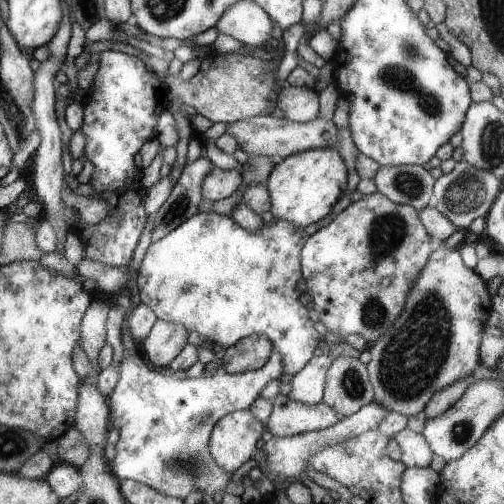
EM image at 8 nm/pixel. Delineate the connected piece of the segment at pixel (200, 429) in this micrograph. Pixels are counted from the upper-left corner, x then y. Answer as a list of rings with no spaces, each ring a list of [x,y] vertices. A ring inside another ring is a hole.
[[[133,272],[126,286],[131,290],[129,298],[133,304],[124,312],[121,326],[124,358],[120,362],[118,382],[108,398],[110,418],[119,434],[110,468],[117,478],[145,484],[178,500],[186,500],[196,490],[219,498],[233,474],[218,466],[210,451],[213,428],[227,414],[249,409],[268,383],[280,380],[286,372],[282,364],[284,358],[274,350],[262,368],[242,374],[230,374],[222,366],[213,375],[198,378],[180,379],[162,374],[144,358],[126,326],[128,314],[142,303],[136,276],[138,273]]]

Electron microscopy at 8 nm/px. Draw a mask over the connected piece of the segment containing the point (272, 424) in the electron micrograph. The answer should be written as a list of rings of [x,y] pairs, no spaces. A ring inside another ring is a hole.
[[[279,393],[273,398],[273,409],[266,420],[266,428],[270,437],[284,438],[332,426],[342,418],[322,401],[304,404]]]

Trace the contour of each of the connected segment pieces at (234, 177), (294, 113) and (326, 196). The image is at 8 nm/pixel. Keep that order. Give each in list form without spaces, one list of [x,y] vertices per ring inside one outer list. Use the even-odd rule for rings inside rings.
[[[212,166],[212,172],[202,180],[203,198],[214,202],[228,198],[240,188],[242,180],[242,169],[222,170],[218,166]]]
[[[286,82],[278,96],[278,108],[287,119],[296,122],[314,120],[319,116],[319,93],[316,88],[296,87]]]
[[[316,148],[290,155],[275,163],[266,179],[271,198],[269,212],[278,220],[286,220],[298,228],[306,228],[330,214],[334,204],[344,195],[346,168],[334,148]]]

